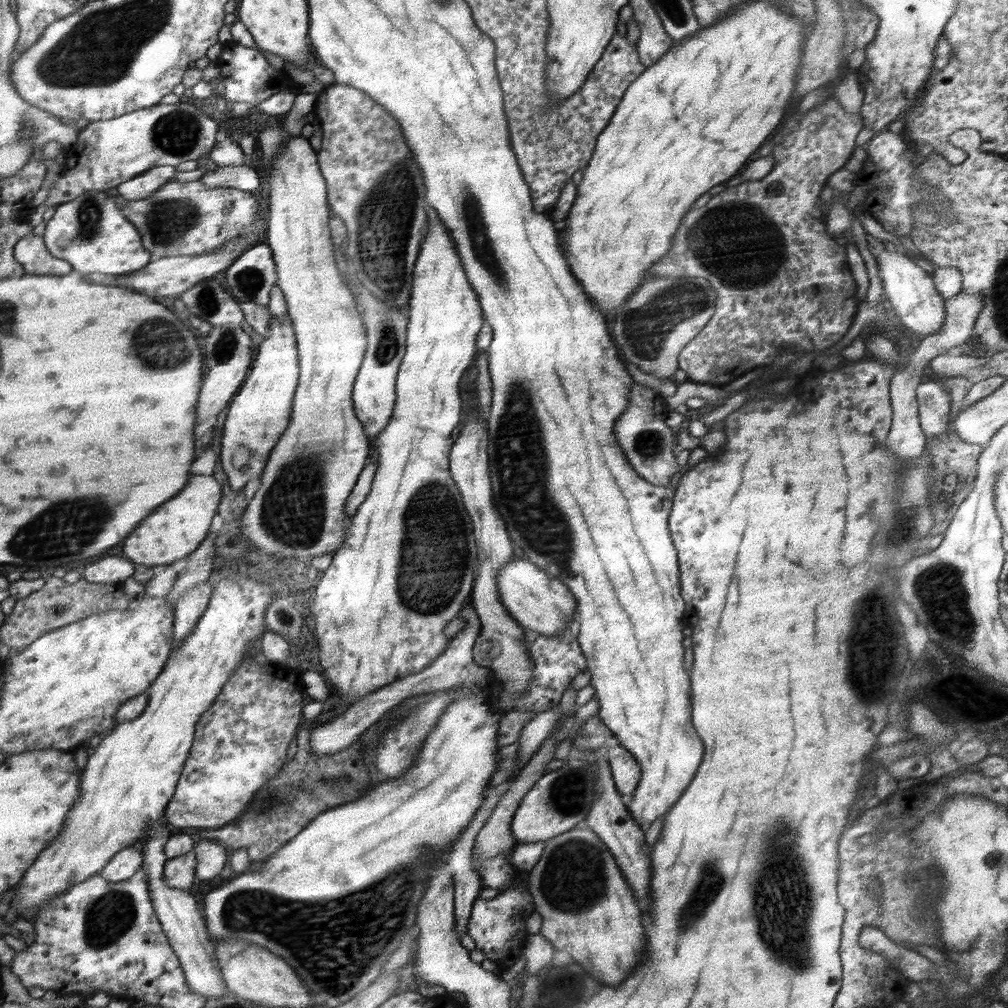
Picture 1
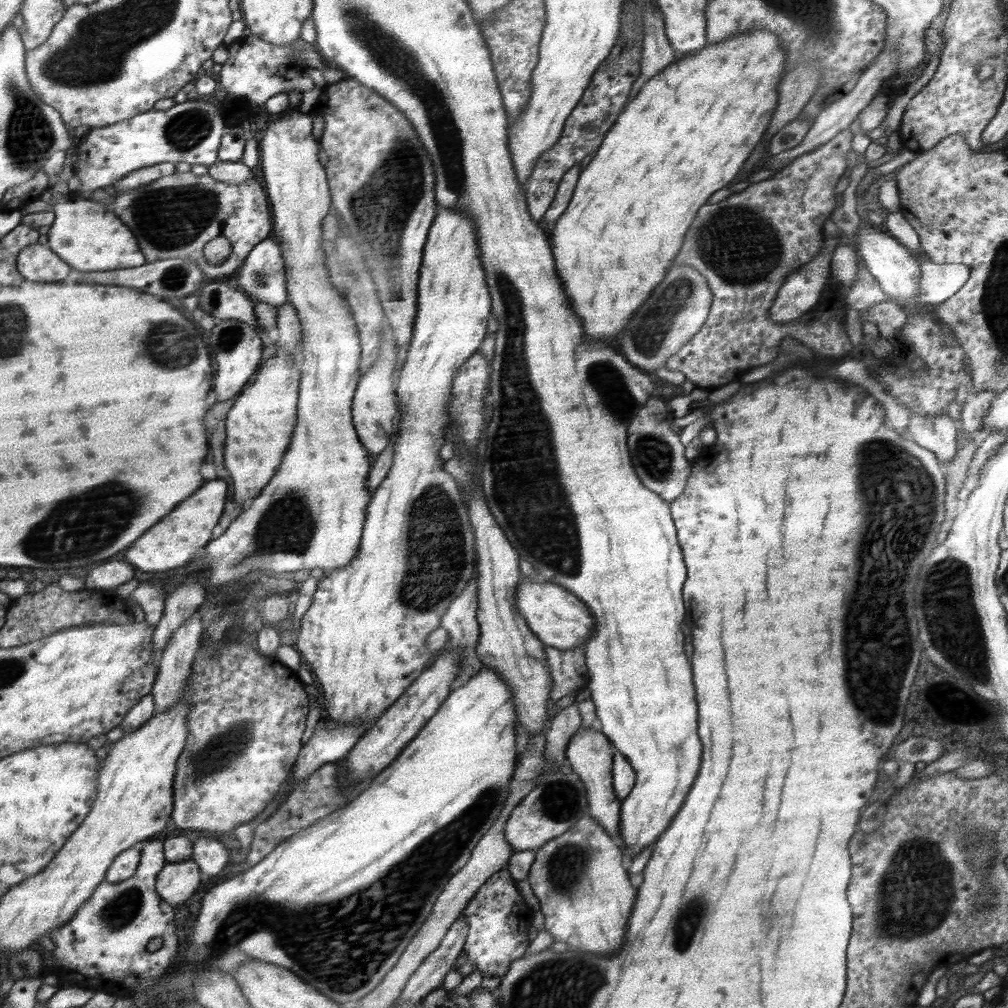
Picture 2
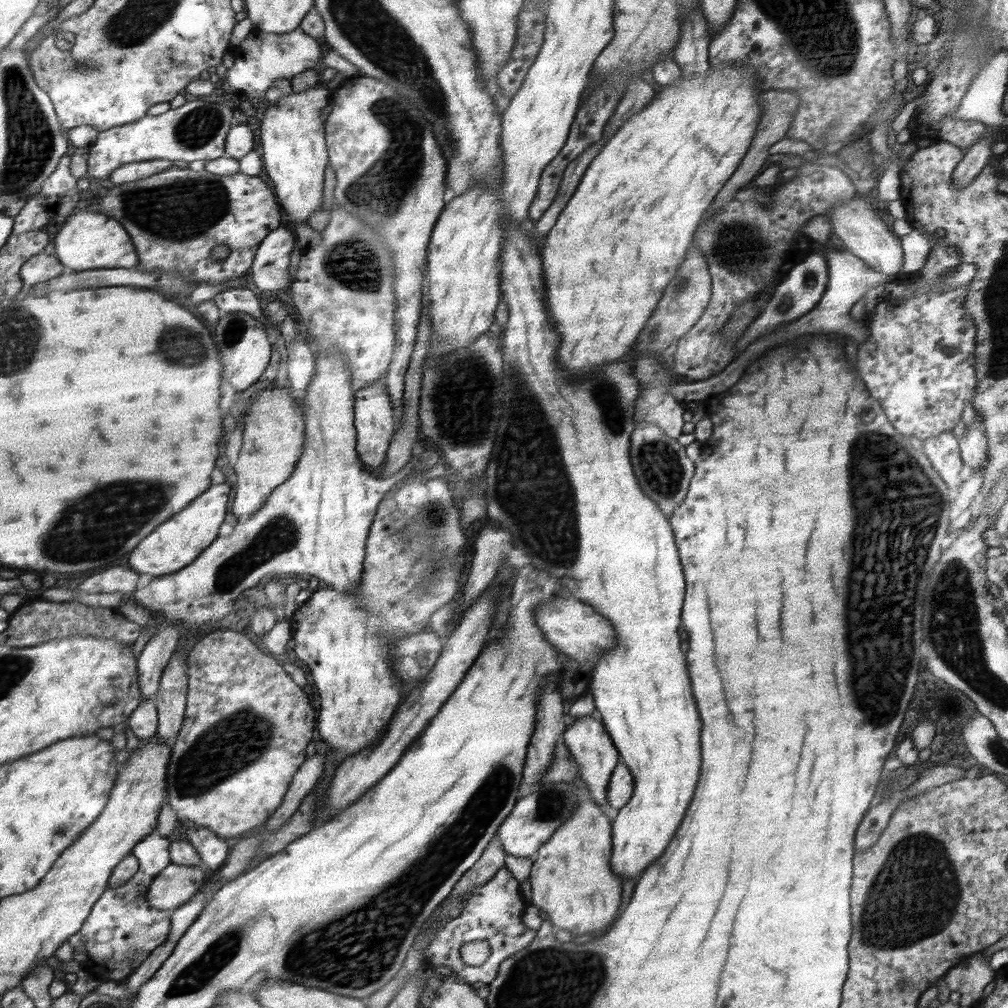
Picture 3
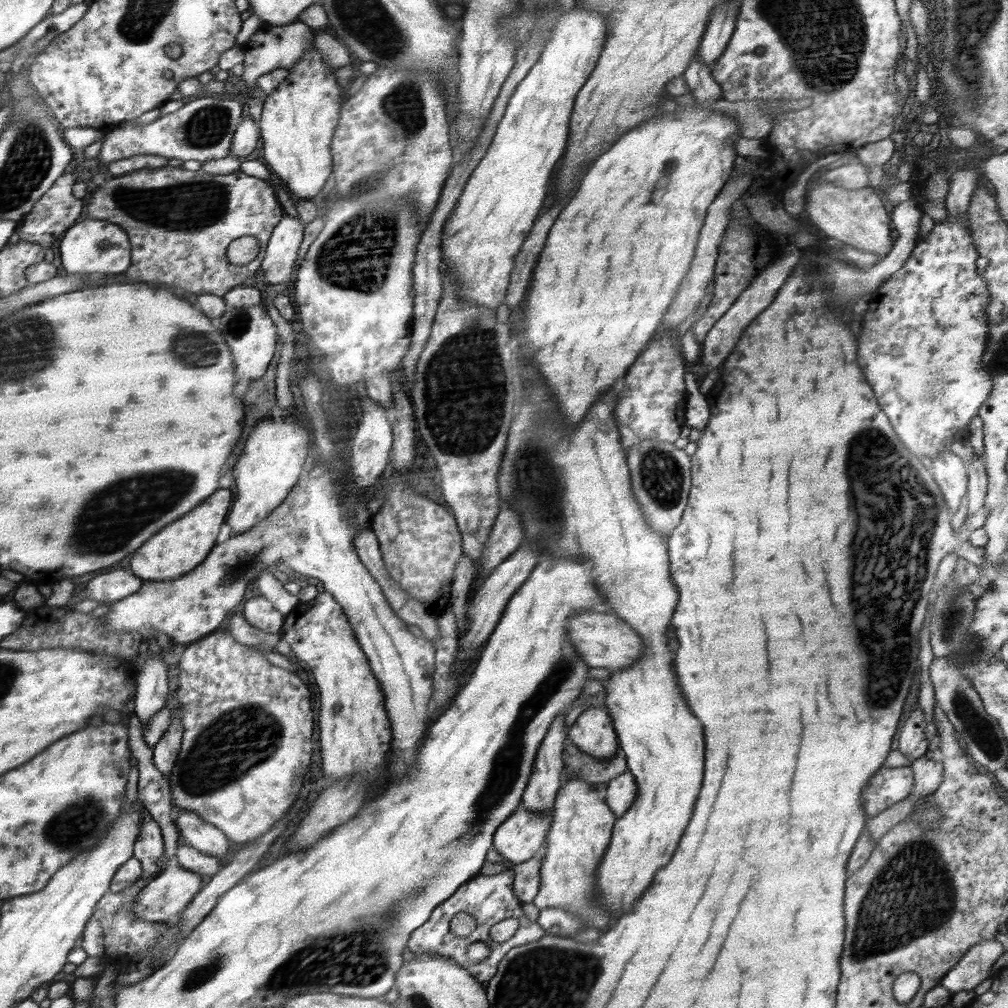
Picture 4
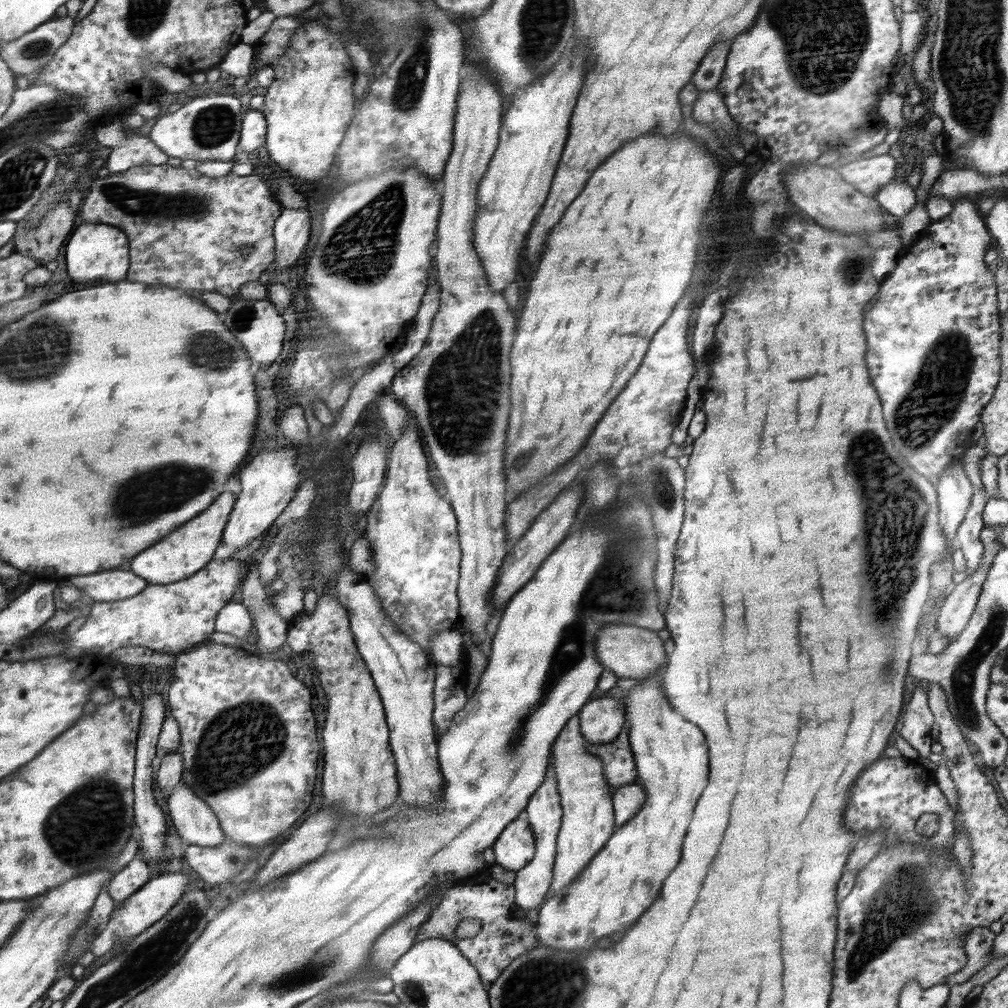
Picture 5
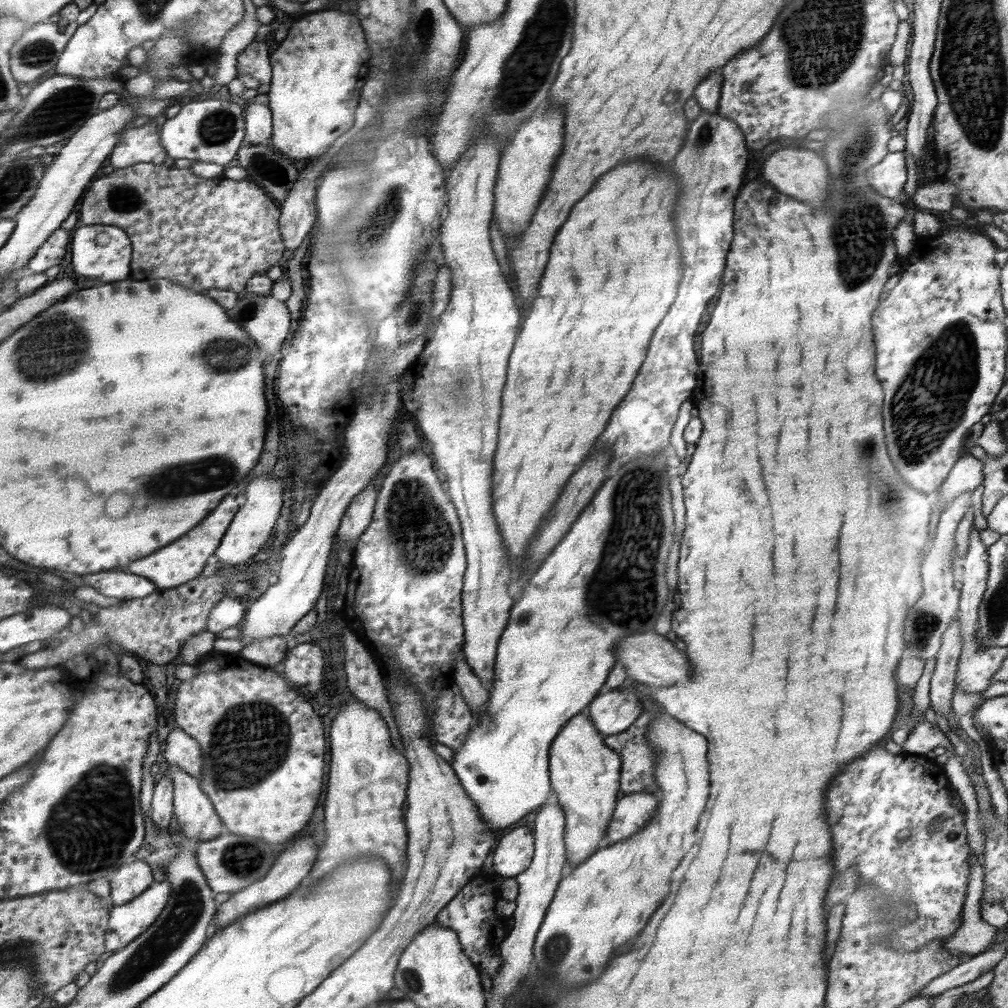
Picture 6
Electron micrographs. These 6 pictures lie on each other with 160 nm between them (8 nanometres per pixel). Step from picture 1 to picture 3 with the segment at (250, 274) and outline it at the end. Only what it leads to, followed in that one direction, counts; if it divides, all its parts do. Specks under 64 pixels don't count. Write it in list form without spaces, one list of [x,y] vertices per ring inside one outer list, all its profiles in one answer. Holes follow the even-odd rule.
[[[281,227],[267,234],[259,250],[255,250],[250,280],[255,284],[255,289],[269,298],[276,297],[278,292],[284,291],[290,280],[288,268],[294,242],[294,234]]]

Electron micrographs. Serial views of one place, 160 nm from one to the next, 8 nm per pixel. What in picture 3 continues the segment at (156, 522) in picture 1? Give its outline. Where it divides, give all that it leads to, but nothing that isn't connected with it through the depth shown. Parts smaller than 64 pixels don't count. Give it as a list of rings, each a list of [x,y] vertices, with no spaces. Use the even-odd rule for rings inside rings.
[[[217,484],[208,490],[208,494],[200,496],[200,502],[192,502],[184,514],[176,514],[176,518],[170,518],[156,534],[148,534],[136,550],[132,550],[130,556],[130,566],[139,574],[144,574],[143,578],[148,578],[148,574],[162,576],[179,572],[185,566],[194,562],[196,558],[206,550],[208,546],[219,536],[219,528],[226,520],[226,514],[232,514],[232,503],[236,499],[236,489],[234,485]]]

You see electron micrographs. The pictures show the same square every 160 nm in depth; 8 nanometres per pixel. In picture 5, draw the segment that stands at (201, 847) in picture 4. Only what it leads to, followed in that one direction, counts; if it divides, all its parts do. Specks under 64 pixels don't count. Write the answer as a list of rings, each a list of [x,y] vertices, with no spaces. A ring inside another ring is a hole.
[[[182,785],[178,789],[174,789],[167,799],[168,810],[170,810],[170,816],[175,826],[175,834],[188,841],[190,845],[204,847],[222,845],[225,836],[223,827],[215,811],[204,800],[204,795],[194,792],[193,788],[188,785]]]

